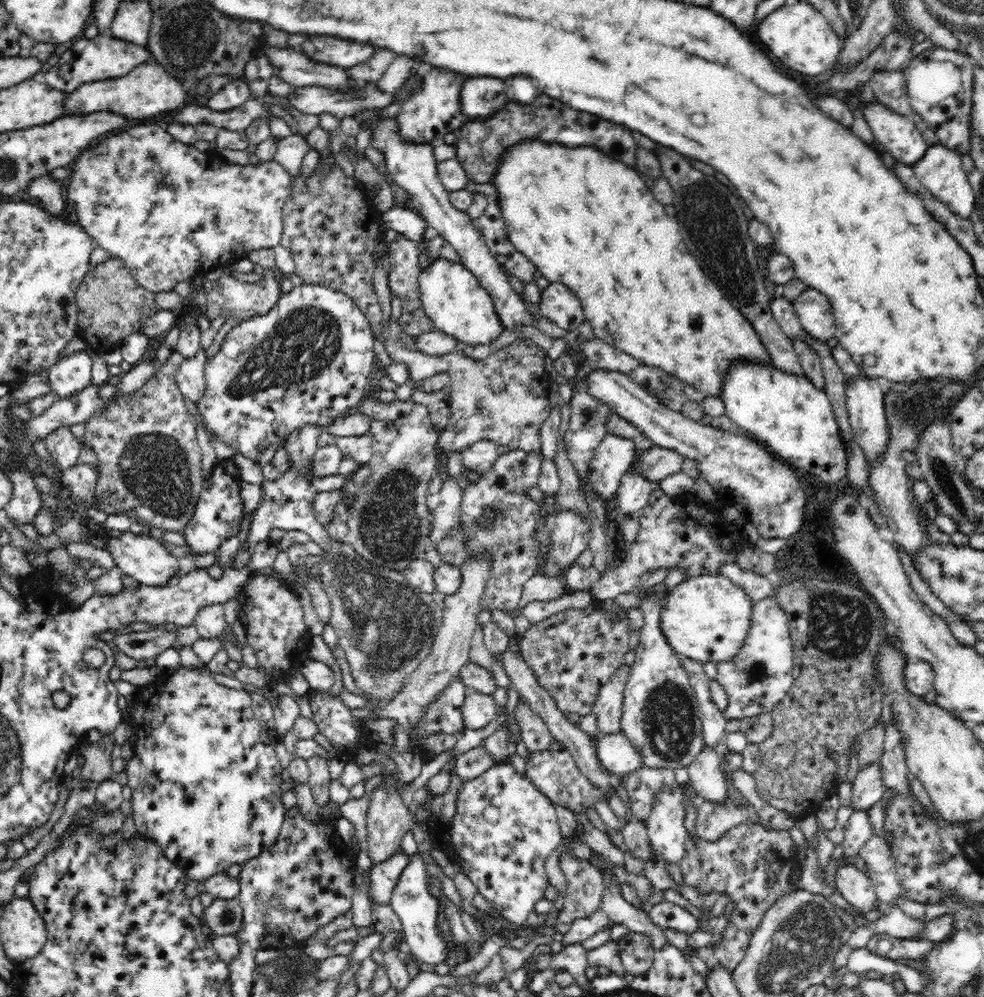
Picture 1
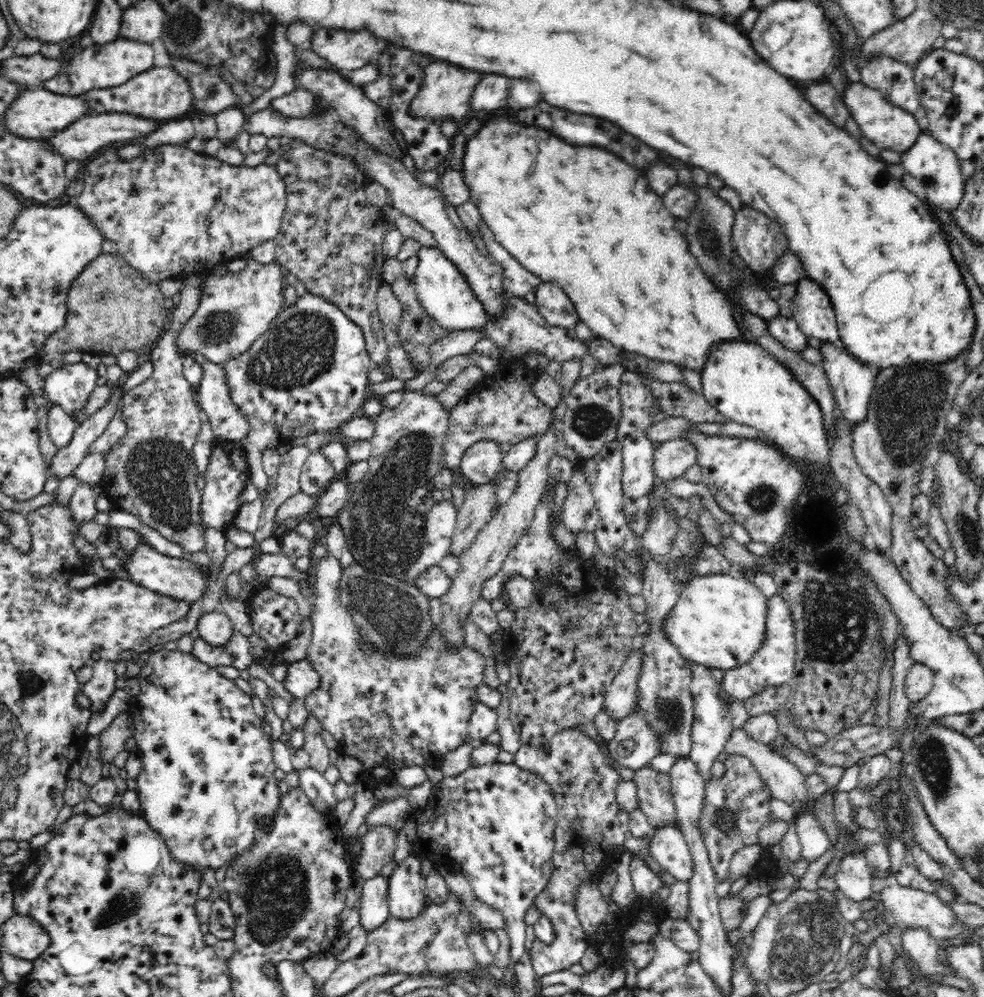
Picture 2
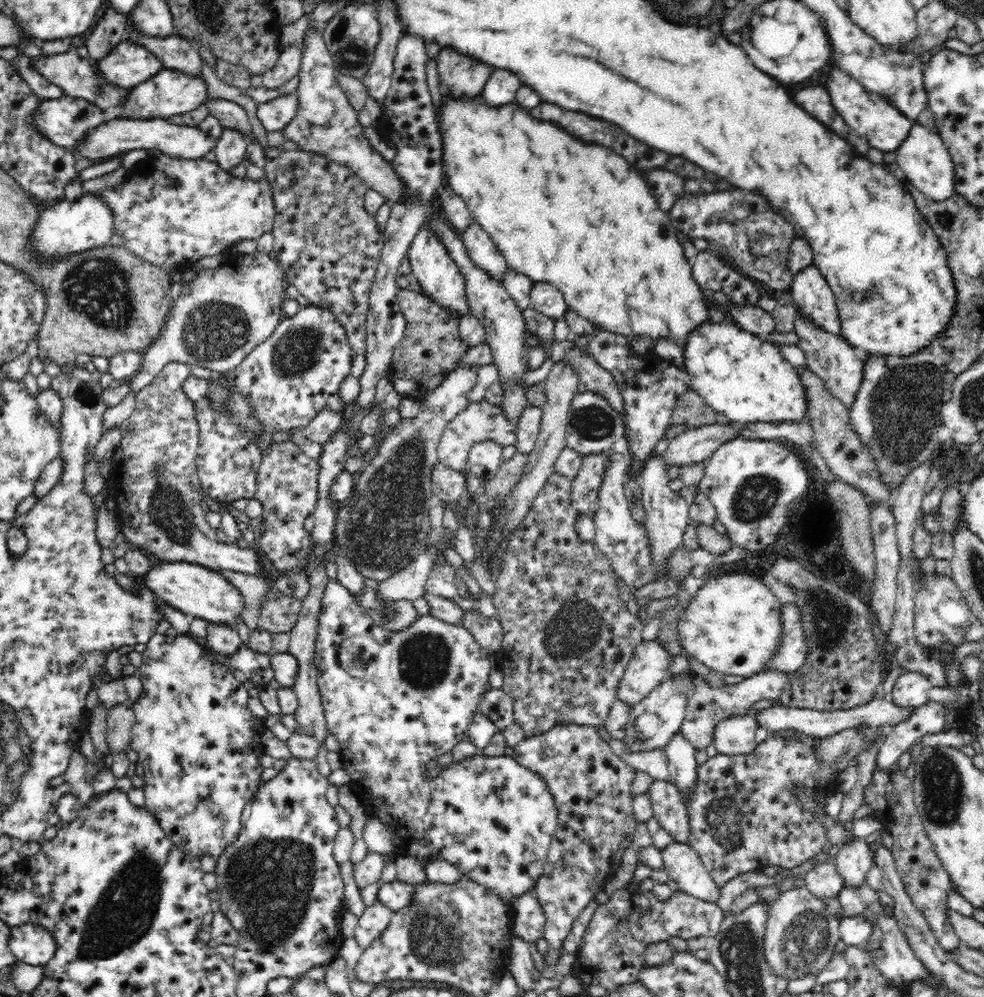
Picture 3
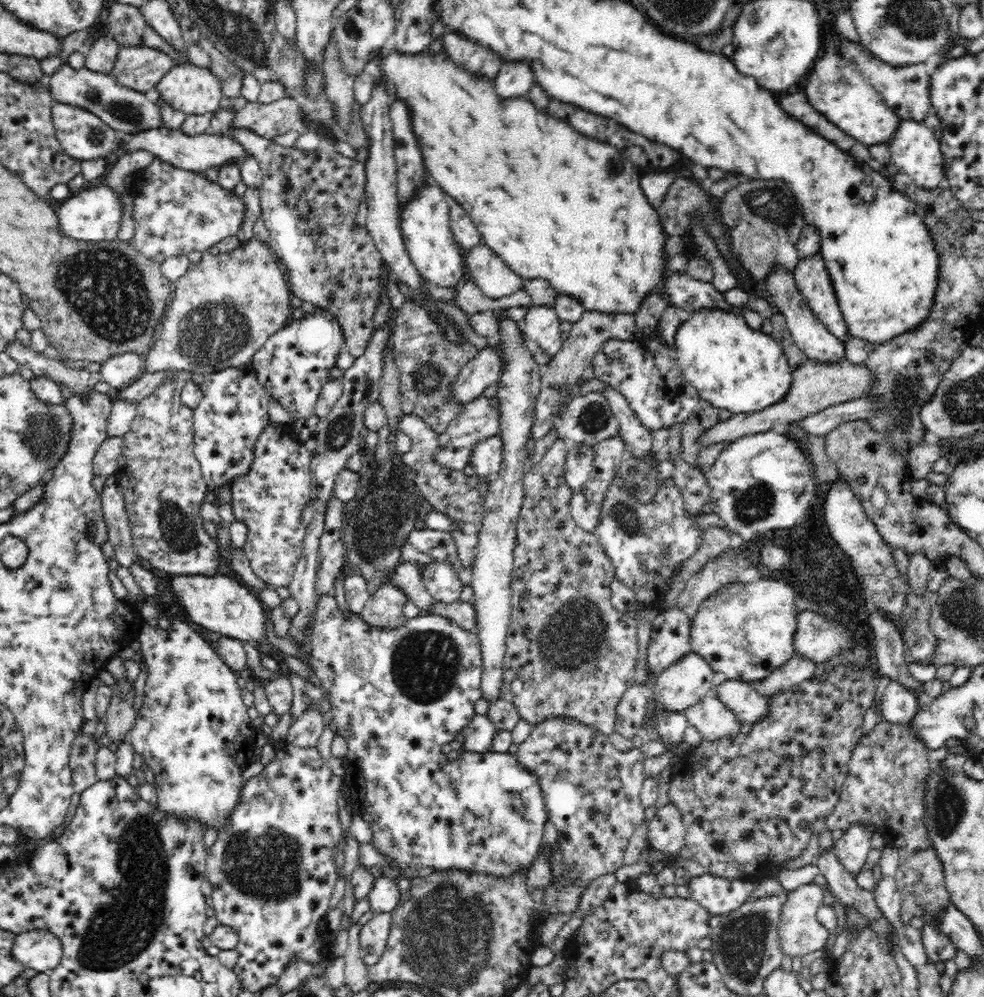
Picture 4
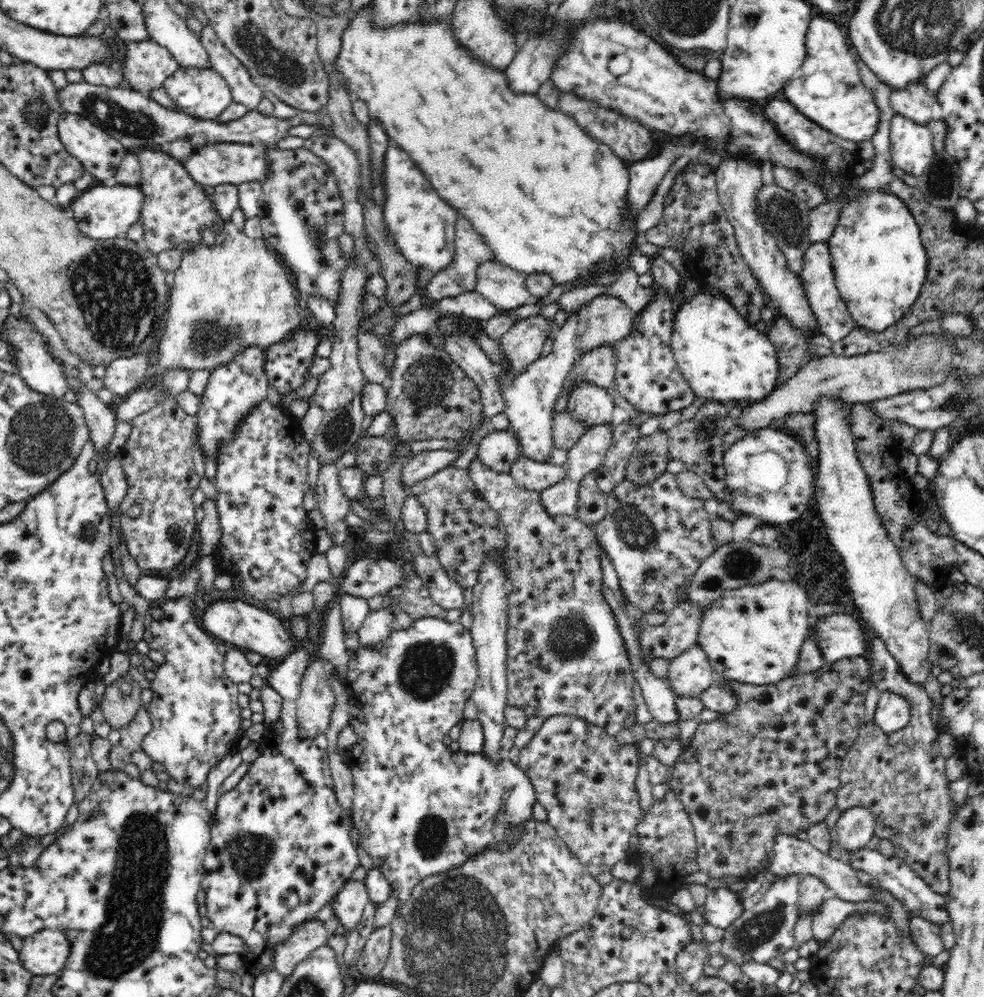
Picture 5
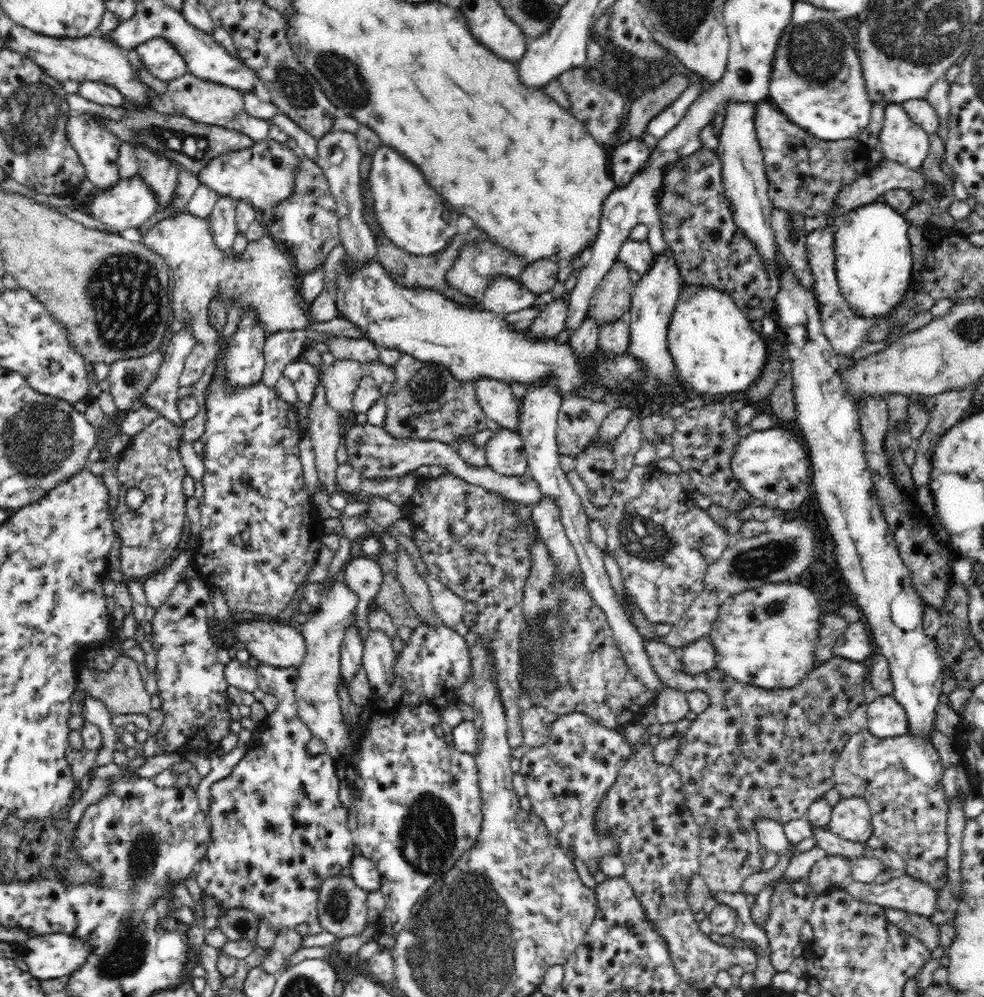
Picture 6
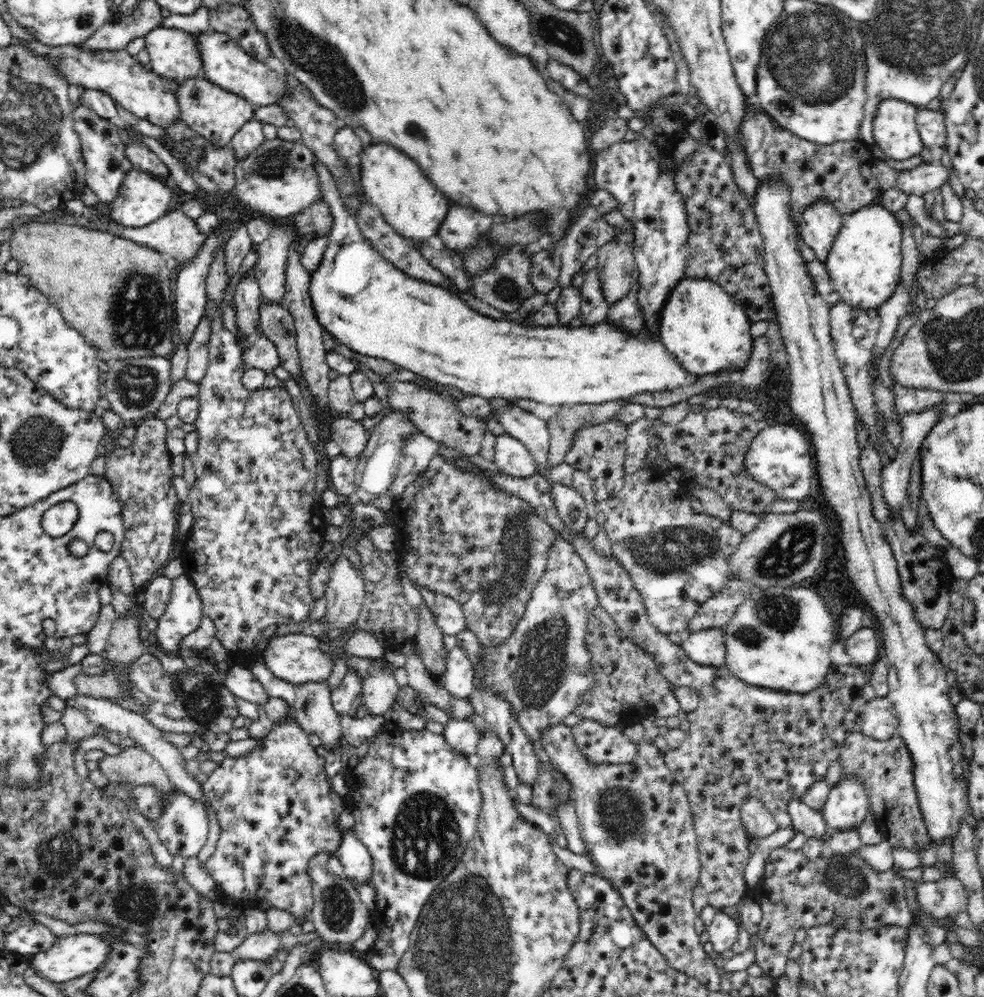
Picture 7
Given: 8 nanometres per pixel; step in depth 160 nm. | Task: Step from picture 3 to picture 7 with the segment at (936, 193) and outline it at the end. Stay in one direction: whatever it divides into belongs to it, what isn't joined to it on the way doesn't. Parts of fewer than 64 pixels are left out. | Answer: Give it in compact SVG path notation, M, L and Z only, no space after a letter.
M896 98L880 102L872 130L873 148L877 154L895 161L920 155L925 147L916 125L918 109Z

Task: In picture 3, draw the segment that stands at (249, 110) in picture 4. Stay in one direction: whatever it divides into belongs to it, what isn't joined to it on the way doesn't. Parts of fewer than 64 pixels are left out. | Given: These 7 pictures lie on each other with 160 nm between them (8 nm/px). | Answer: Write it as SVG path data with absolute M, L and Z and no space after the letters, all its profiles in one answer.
M297 94L278 96L270 102L258 103L256 119L262 123L266 133L286 130L298 111Z

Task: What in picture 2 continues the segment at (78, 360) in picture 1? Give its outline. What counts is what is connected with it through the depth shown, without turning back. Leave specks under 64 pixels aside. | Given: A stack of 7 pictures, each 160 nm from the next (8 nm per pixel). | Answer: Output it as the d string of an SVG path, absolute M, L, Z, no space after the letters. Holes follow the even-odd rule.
M84 362L64 364L44 378L46 398L60 405L72 420L81 423L88 418L85 408L97 387L96 369ZM84 413L84 418L79 416Z

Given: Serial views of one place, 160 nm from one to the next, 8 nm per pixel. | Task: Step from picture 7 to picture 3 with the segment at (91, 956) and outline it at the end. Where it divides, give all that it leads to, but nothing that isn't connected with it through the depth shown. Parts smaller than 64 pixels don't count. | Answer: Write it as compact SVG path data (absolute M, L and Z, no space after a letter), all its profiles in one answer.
M28 923L12 928L9 949L18 961L43 967L55 955L57 944L49 930Z

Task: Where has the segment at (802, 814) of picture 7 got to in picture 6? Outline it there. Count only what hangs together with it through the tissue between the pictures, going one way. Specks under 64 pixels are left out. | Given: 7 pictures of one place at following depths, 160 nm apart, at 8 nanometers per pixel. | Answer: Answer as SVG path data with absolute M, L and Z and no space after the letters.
M811 822L810 826L812 826L813 836L812 838L816 839L816 847L822 848L822 850L826 851L826 854L835 854L836 856L843 856L844 858L849 858L850 860L856 860L860 858L860 856L864 856L864 848L862 847L862 843L853 842L840 836L836 835L836 832L832 832L828 826L813 826Z

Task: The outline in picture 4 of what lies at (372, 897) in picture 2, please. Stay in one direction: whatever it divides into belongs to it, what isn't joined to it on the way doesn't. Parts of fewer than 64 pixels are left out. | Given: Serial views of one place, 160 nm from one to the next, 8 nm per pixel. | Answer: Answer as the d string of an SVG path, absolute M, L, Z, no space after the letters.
M375 913L359 934L360 952L368 968L373 967L383 955L391 931L391 913Z

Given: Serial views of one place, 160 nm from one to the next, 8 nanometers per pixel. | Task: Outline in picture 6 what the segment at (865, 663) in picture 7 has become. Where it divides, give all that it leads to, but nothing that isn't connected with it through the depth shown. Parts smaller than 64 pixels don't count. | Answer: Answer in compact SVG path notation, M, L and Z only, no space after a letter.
M864 621L854 622L848 625L848 630L844 632L836 646L833 648L834 654L859 663L868 662L874 654L872 642L868 638L868 631Z

